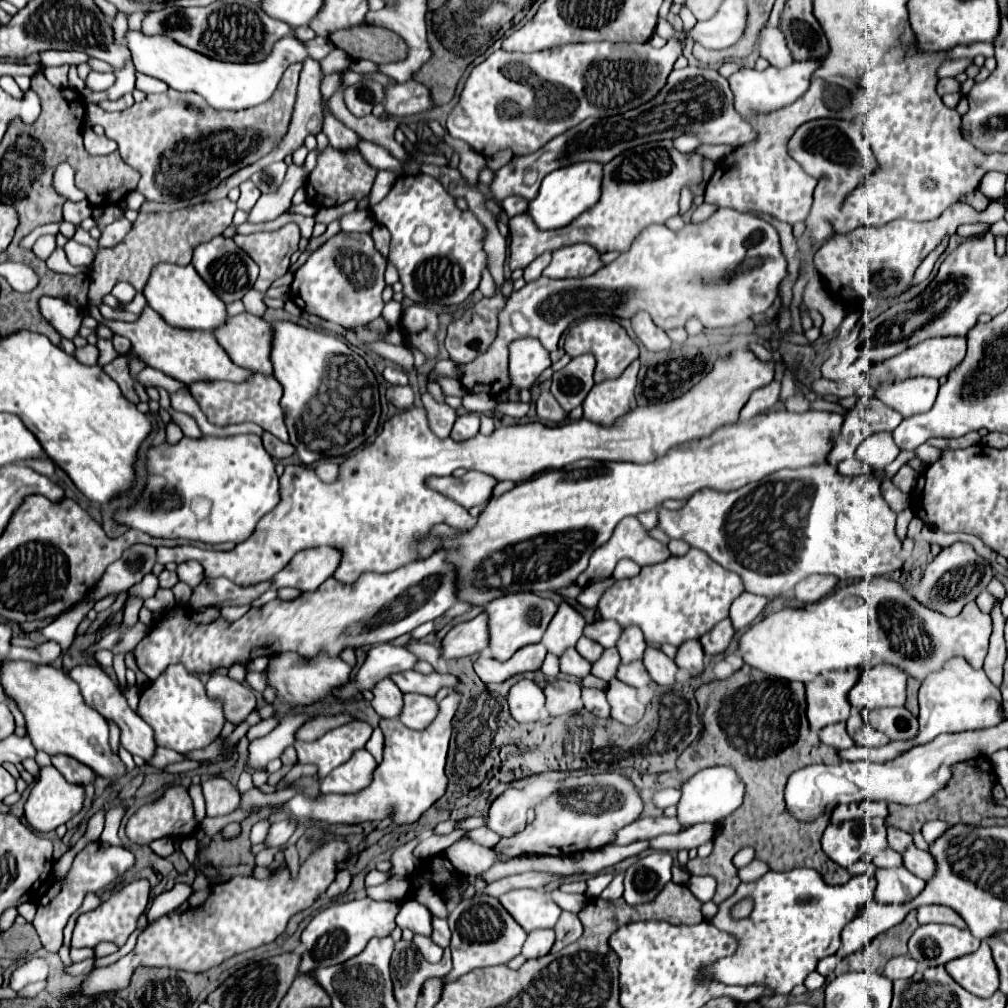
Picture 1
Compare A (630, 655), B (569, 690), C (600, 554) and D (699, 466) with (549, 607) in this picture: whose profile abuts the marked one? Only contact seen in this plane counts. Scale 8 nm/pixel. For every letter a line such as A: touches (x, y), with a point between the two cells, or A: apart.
A: apart
B: apart
C: apart
D: touches (510, 593)

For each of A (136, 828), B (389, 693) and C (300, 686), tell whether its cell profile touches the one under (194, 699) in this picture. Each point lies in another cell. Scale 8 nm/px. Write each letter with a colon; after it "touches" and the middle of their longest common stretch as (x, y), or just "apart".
A: apart
B: apart
C: apart

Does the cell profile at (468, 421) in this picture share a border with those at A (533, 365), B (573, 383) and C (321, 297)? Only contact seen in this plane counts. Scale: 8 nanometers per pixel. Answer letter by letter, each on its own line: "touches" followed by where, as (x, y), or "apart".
A: apart
B: apart
C: apart

